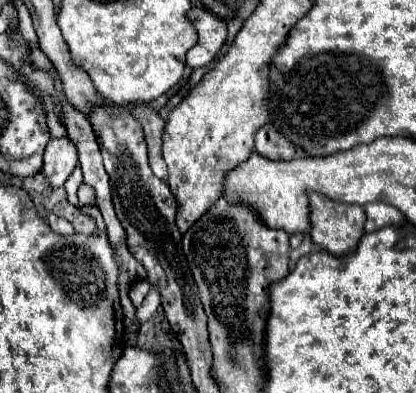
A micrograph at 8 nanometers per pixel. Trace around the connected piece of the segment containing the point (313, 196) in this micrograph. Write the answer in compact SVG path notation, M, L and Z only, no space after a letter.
M308 192L308 202L310 202L310 236L312 236L314 244L322 246L324 250L328 250L334 256L352 252L364 234L366 214L364 214L362 206L350 206L344 202L336 202L318 192Z

